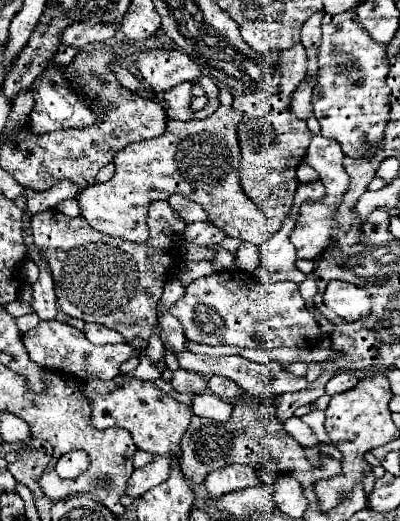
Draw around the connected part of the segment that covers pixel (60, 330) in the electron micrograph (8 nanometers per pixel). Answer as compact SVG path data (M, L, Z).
M55 320L49 322L39 322L37 328L29 330L23 334L23 344L29 352L29 358L39 364L41 368L51 368L57 372L65 372L65 374L73 374L77 376L81 382L99 378L99 380L111 380L119 374L119 366L131 358L131 356L141 356L145 352L137 352L131 350L127 344L103 344L103 346L95 346L91 344L81 330L69 326L69 324L61 324Z

